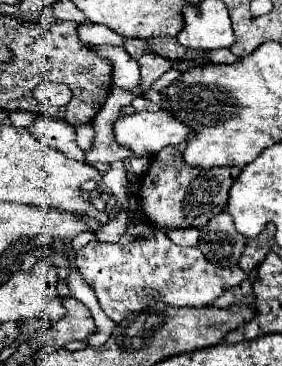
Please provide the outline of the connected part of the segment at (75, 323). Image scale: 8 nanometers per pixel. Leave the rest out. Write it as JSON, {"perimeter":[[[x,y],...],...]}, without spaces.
{"perimeter":[[[72,296],[62,298],[66,308],[66,316],[54,324],[54,346],[62,348],[72,340],[86,340],[92,332],[96,332],[96,324],[90,316],[90,310]]]}

